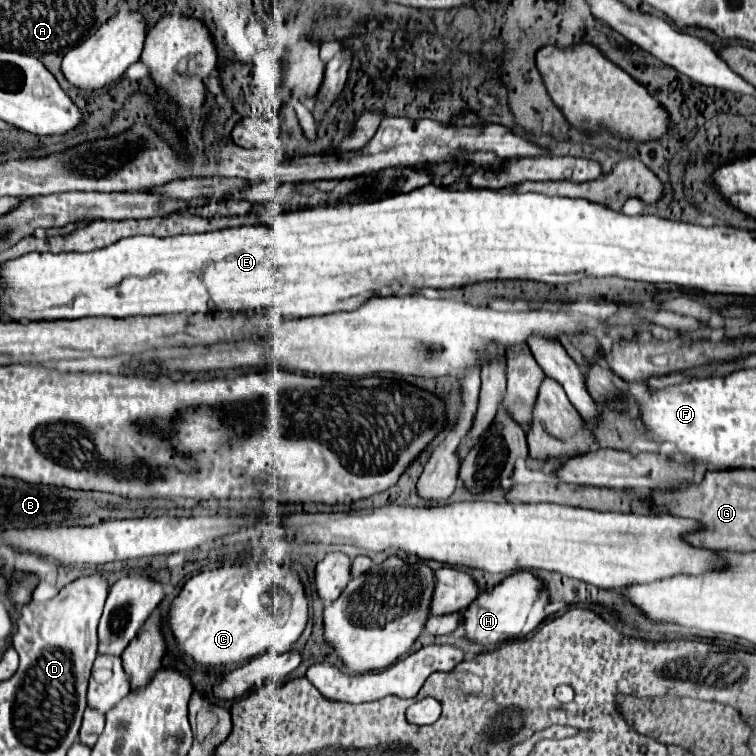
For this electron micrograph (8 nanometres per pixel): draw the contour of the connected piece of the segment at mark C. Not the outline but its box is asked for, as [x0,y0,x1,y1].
[167,564,307,668]

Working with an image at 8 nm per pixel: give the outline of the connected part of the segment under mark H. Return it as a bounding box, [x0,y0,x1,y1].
[463,572,547,646]

